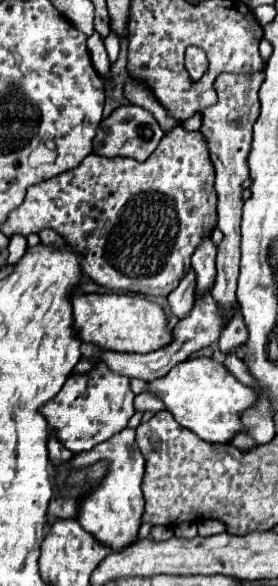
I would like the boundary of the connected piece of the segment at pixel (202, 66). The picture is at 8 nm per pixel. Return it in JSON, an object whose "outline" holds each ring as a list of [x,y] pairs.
{"outline":[[[191,46],[187,48],[185,52],[185,68],[189,72],[189,78],[191,80],[201,80],[201,76],[207,72],[207,54],[197,48],[197,46]]]}

